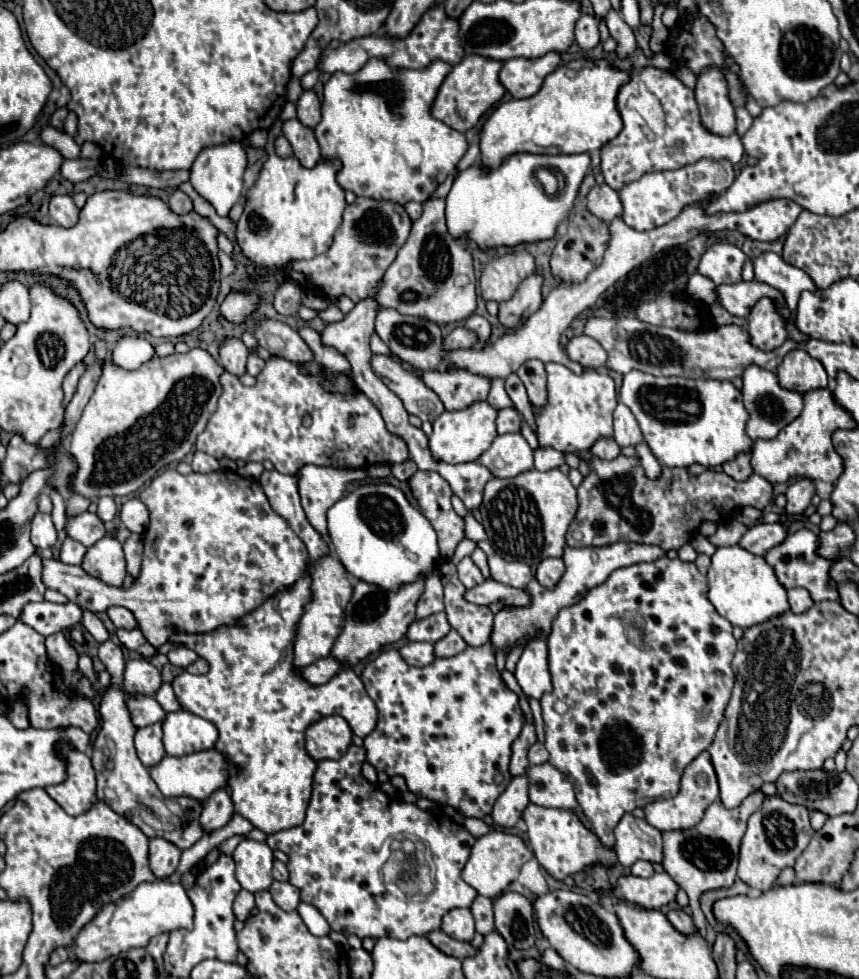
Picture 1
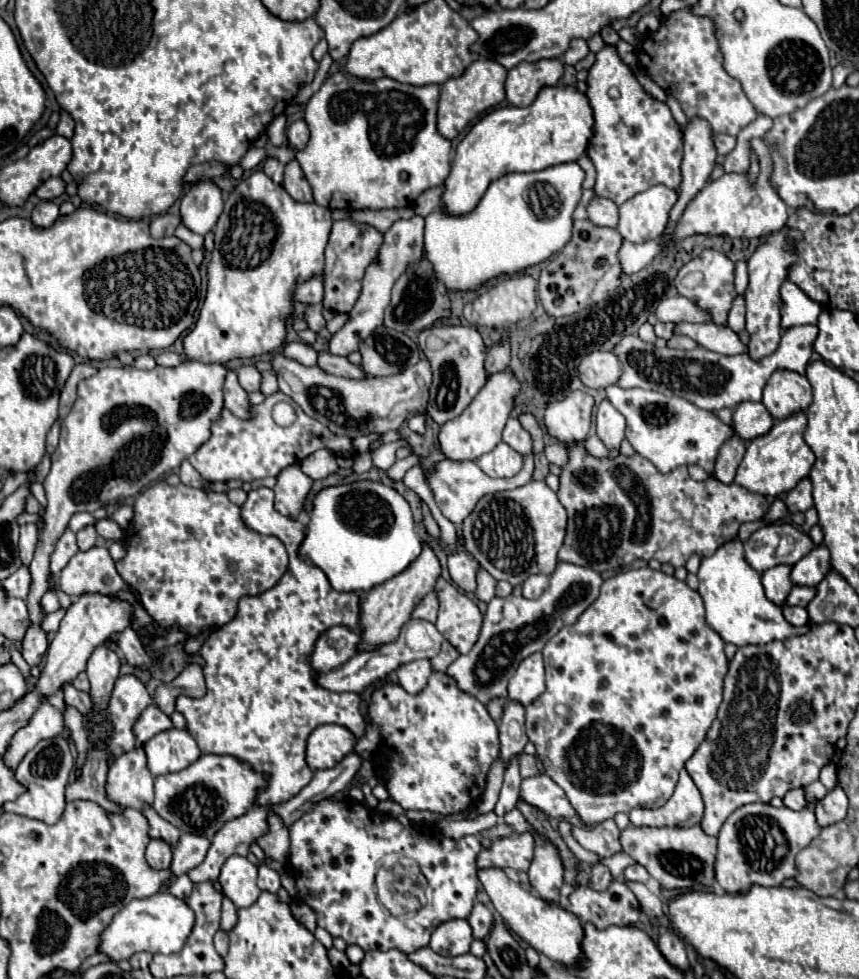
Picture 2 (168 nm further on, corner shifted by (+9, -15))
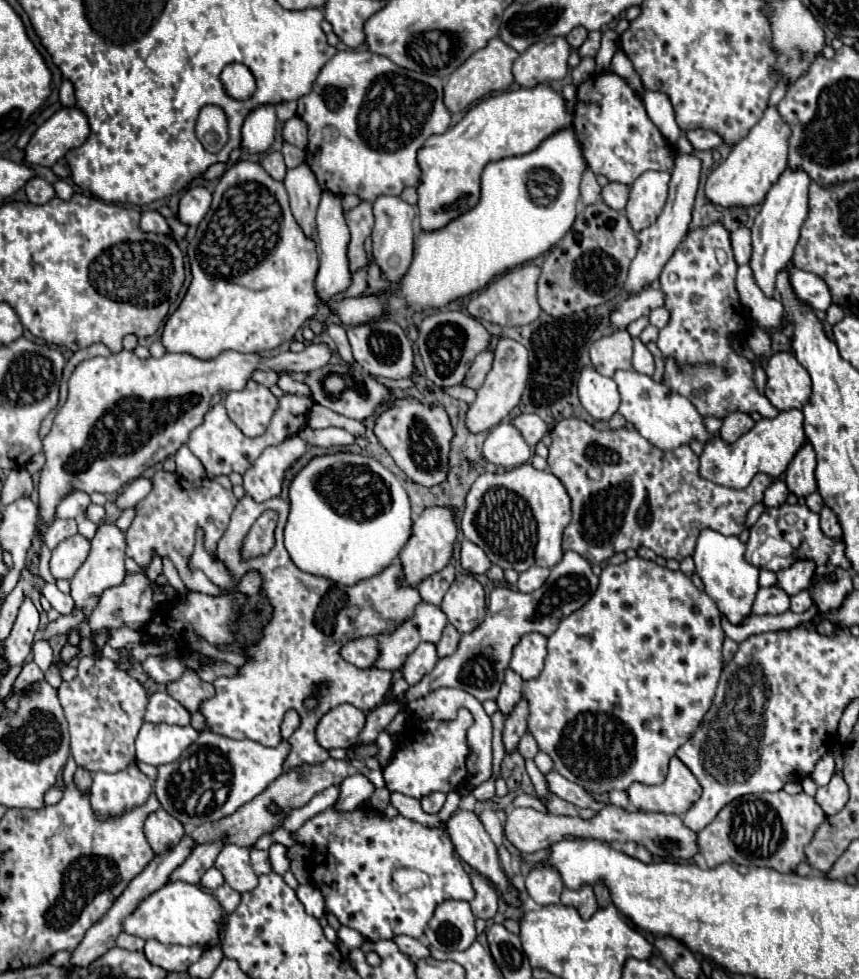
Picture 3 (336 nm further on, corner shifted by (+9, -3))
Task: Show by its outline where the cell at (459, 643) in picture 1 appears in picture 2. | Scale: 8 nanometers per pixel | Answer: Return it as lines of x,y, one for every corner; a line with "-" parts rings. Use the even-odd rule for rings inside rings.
444,641
444,643
442,643
440,653
432,659
432,669
434,669
434,671
446,671
446,669
448,669
448,665
458,657
458,651
454,649
448,641

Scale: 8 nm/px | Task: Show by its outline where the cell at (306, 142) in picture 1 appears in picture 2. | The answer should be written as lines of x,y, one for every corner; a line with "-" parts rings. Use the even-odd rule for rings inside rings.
290,161
286,165
286,175
284,175
284,183
282,187
288,191
288,195
294,199
294,201
300,201
300,203
312,203
312,189
310,189
310,183
308,179
304,177
298,161

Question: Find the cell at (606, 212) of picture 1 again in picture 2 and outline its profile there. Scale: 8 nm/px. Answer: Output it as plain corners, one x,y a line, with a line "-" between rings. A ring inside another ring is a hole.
594,197
588,205
588,219
600,227
616,227
618,225
618,205
610,199

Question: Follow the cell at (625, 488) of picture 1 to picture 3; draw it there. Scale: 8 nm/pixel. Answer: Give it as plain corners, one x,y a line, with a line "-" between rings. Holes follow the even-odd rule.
562,419
552,429
548,465
572,499
572,521
564,529
562,547
580,553
590,565
600,565
614,553
638,547
648,547
664,559
682,561
694,553
702,529
714,529
722,535
740,535
748,509
762,501
766,487
772,483
768,475
756,475
746,489
730,489
710,483
700,477
698,457
688,445
664,453
642,439
634,429
622,427
616,431
596,431
582,419

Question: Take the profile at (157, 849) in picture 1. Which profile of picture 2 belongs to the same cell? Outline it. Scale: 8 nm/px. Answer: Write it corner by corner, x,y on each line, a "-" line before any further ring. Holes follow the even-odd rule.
150,839
146,847
146,861
152,869
168,869
172,861
172,849
162,839

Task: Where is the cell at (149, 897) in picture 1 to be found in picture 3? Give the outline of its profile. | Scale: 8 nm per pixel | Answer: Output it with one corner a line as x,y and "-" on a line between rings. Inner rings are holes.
184,881
166,883
162,889
144,897
138,907
122,921
122,931
142,939
158,939
166,945
218,945
218,921
222,907
218,901

